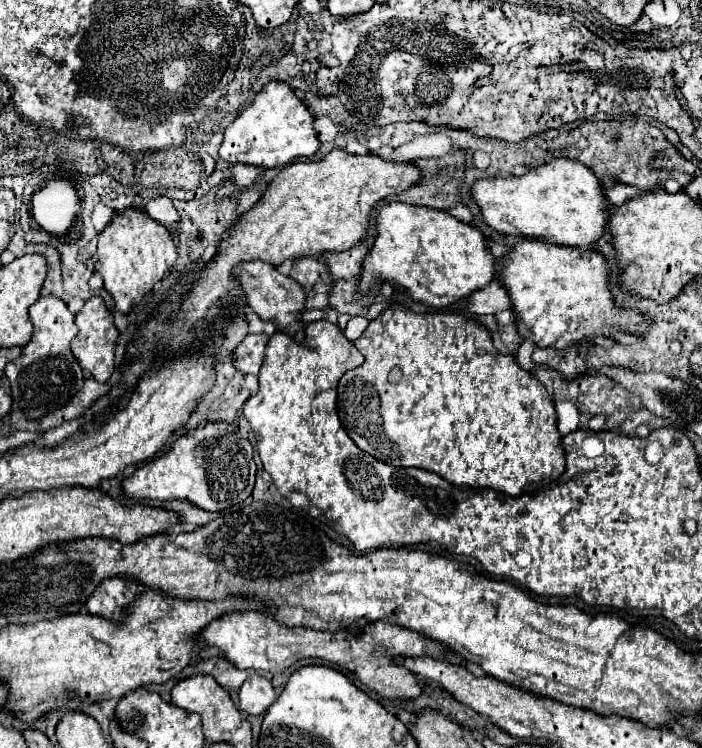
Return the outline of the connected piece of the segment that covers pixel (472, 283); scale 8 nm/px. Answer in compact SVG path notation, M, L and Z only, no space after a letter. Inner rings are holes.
M389 203L377 213L377 239L363 263L361 291L365 293L375 279L391 279L405 287L419 303L433 307L447 307L461 299L471 297L475 291L487 287L495 277L495 257L487 247L487 237L473 225L467 225L443 209L417 207L409 203Z

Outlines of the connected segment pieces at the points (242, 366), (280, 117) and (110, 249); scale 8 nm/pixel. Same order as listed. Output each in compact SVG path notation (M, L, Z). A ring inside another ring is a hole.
M247 335L233 351L233 365L243 375L257 375L263 361L265 361L265 345L269 337L267 335Z
M271 81L267 83L253 103L241 111L241 115L225 129L219 155L229 163L247 163L257 167L285 167L299 157L313 157L321 141L315 131L315 117L307 105L295 95L289 83Z
M133 207L117 213L113 221L99 233L97 241L97 251L93 255L95 269L103 277L105 289L115 299L115 307L125 315L137 303L141 303L149 291L153 291L155 283L163 279L165 271L169 271L177 259L177 247L167 227Z

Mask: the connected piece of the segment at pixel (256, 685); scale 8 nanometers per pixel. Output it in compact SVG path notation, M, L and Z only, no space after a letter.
M253 675L239 689L239 707L249 715L263 715L275 697L275 689L265 677Z

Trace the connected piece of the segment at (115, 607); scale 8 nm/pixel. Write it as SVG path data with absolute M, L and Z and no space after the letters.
M109 577L103 579L97 589L93 591L93 595L87 599L85 607L89 613L95 615L107 615L115 621L123 619L123 607L127 603L131 603L135 599L135 595L125 587L125 581L121 577Z

